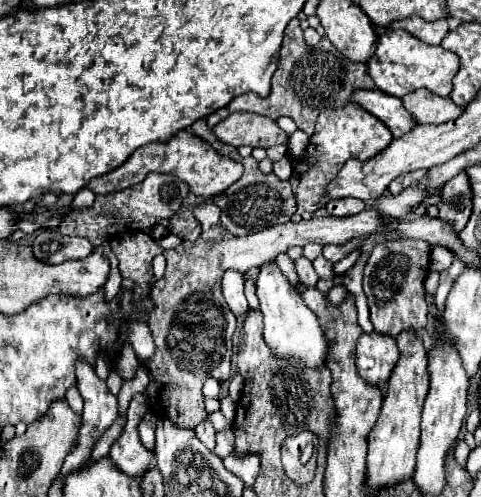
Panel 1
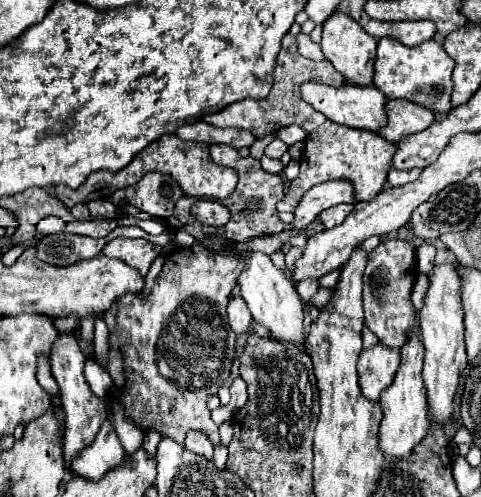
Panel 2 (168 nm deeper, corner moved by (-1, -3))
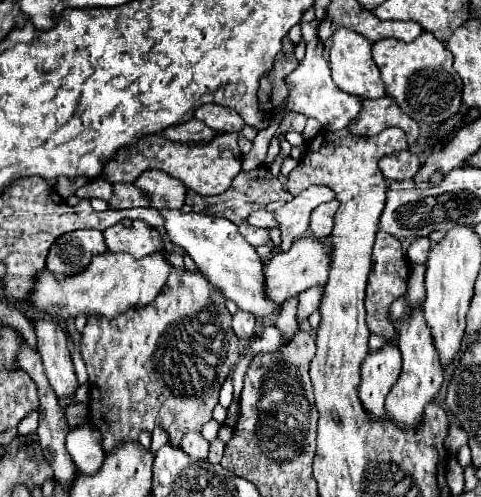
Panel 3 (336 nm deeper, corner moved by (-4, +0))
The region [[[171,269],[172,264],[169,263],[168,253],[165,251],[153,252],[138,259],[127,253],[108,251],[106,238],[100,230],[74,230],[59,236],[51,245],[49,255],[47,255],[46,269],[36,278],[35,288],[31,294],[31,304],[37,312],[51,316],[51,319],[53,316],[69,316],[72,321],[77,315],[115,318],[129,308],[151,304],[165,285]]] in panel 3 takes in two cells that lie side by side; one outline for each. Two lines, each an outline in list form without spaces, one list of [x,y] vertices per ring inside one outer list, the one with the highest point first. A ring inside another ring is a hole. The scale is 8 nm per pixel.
[[[82,229],[59,236],[47,255],[46,269],[70,277],[88,267],[93,256],[108,252],[106,238],[100,230]]]
[[[108,251],[93,256],[89,266],[75,276],[60,276],[45,269],[36,278],[31,304],[37,312],[51,316],[51,319],[53,316],[69,316],[72,321],[77,315],[115,318],[129,308],[151,304],[161,292],[171,269],[165,251],[153,252],[140,259],[123,252]]]

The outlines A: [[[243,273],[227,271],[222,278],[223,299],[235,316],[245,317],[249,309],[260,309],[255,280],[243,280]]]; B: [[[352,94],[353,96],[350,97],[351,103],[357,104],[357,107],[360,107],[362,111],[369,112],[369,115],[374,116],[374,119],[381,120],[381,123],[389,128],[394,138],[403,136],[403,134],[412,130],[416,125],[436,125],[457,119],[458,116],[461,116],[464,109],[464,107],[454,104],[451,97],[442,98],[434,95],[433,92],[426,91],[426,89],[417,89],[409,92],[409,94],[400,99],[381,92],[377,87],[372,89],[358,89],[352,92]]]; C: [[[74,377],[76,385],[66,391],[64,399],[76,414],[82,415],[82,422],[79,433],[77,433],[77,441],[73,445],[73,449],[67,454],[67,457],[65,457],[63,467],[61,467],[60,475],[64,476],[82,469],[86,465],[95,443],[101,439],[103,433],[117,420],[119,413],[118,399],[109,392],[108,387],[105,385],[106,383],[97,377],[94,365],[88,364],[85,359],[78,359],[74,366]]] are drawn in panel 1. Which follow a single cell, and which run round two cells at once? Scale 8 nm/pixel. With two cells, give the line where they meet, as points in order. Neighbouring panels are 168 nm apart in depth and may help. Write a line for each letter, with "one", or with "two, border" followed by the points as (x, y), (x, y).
A: two, border (244, 281), (244, 298), (250, 308)
B: two, border (400, 98), (401, 105), (415, 125)
C: two, border (76, 385), (83, 404), (81, 414)

